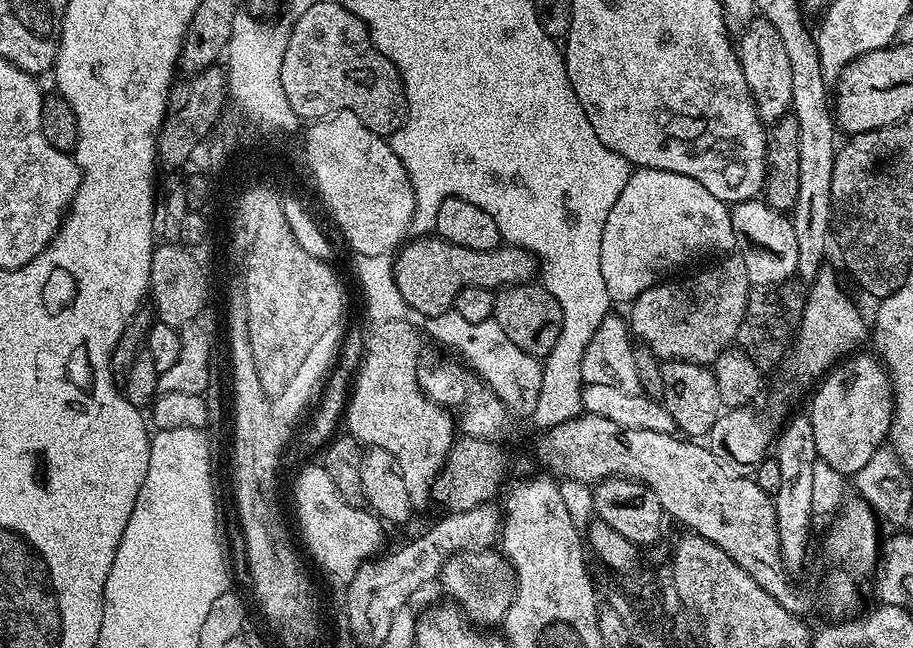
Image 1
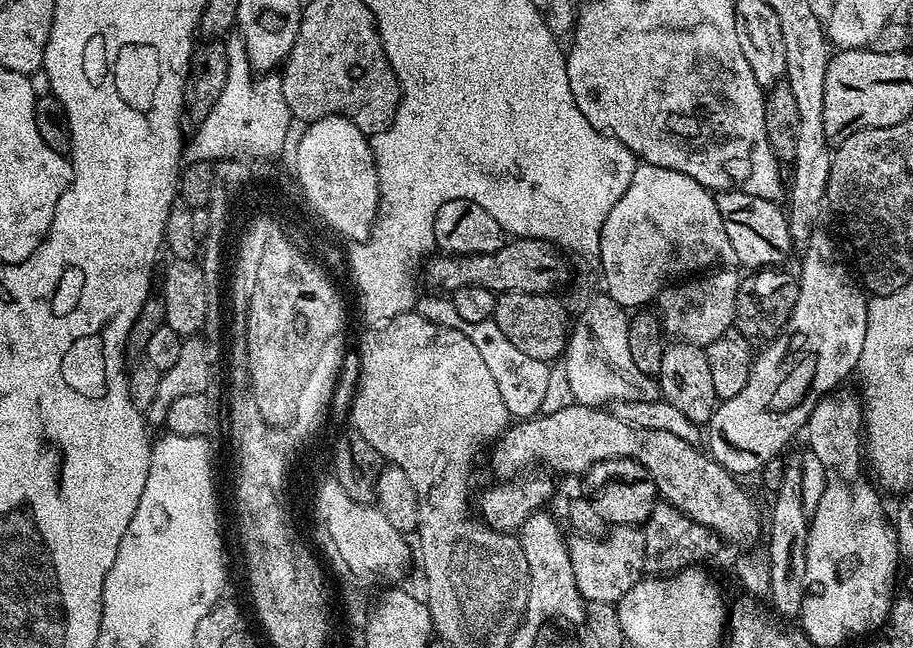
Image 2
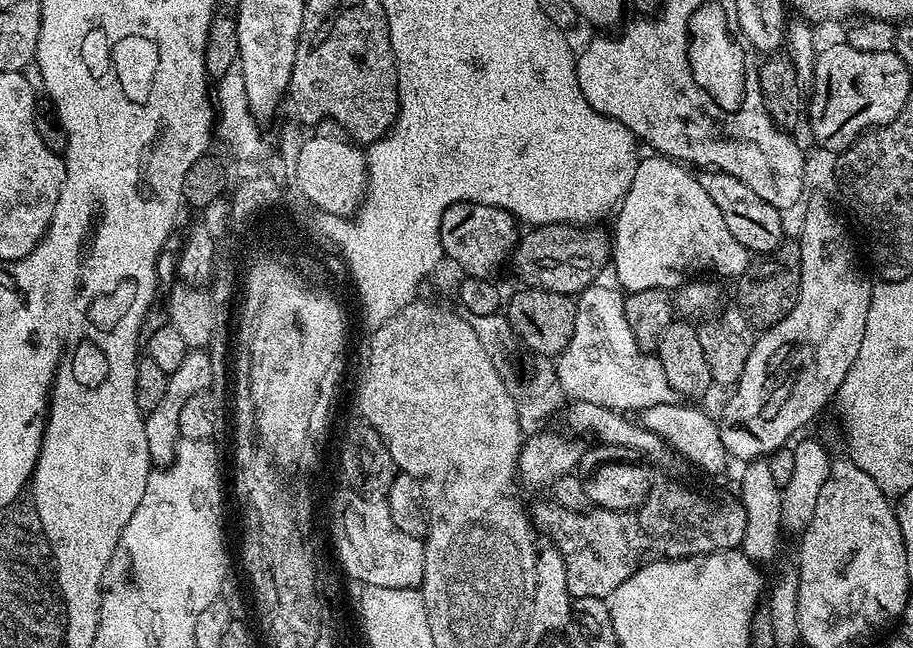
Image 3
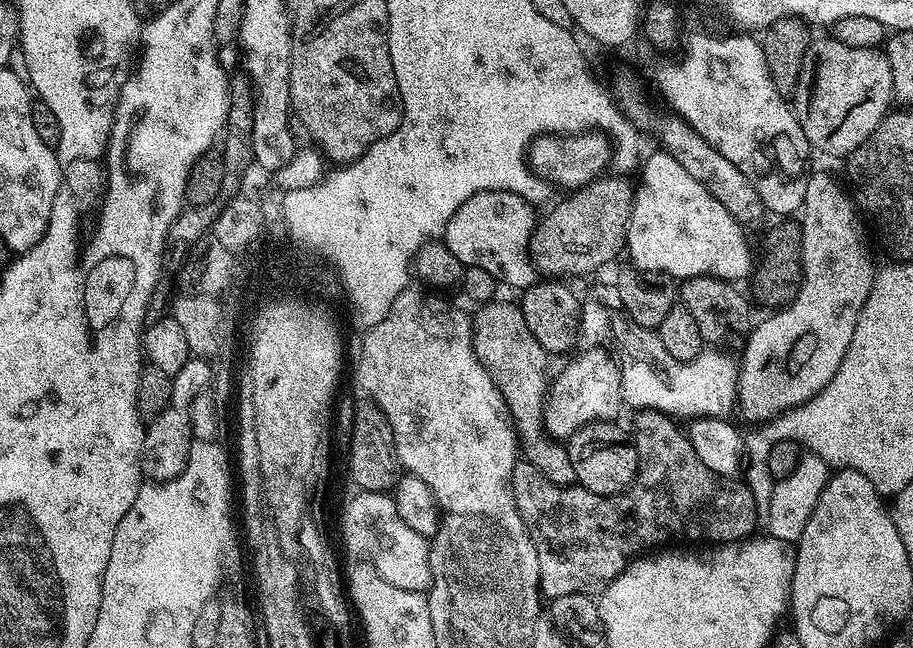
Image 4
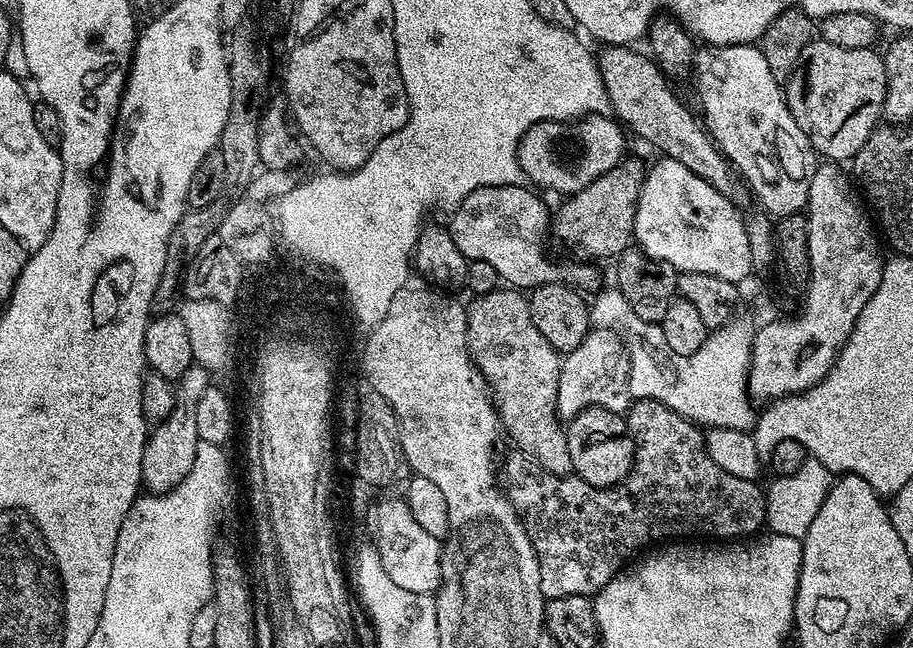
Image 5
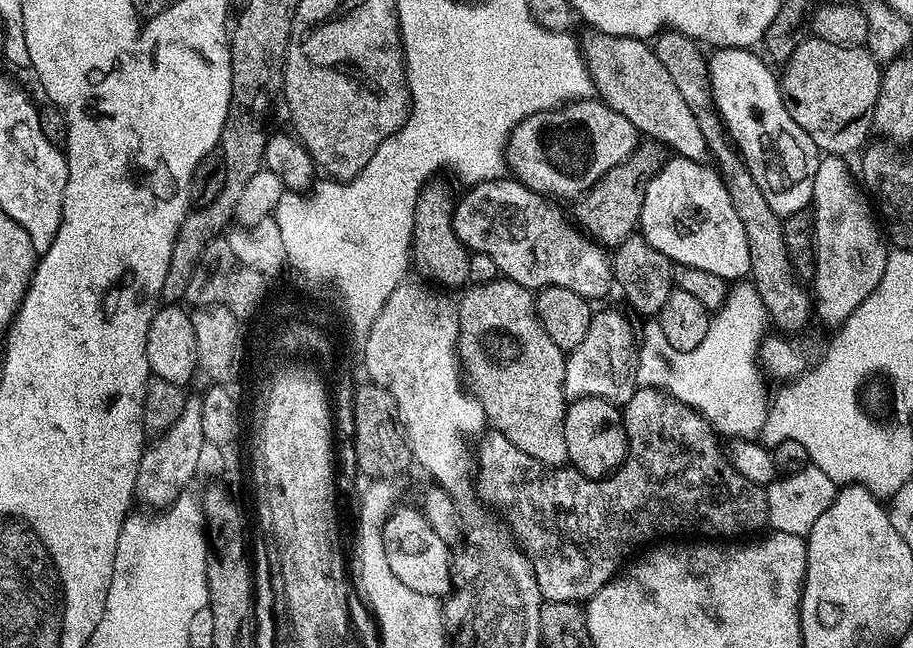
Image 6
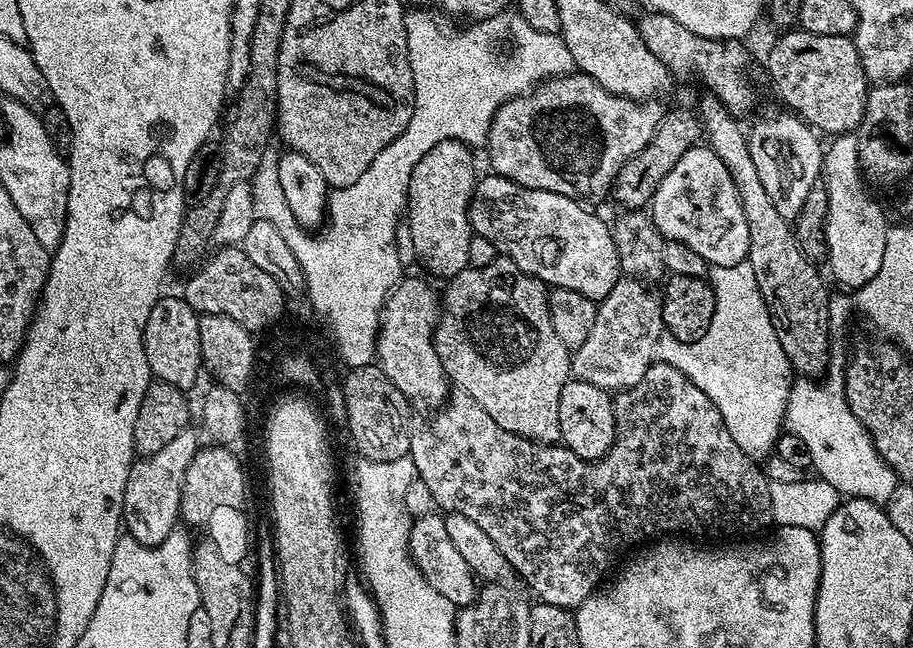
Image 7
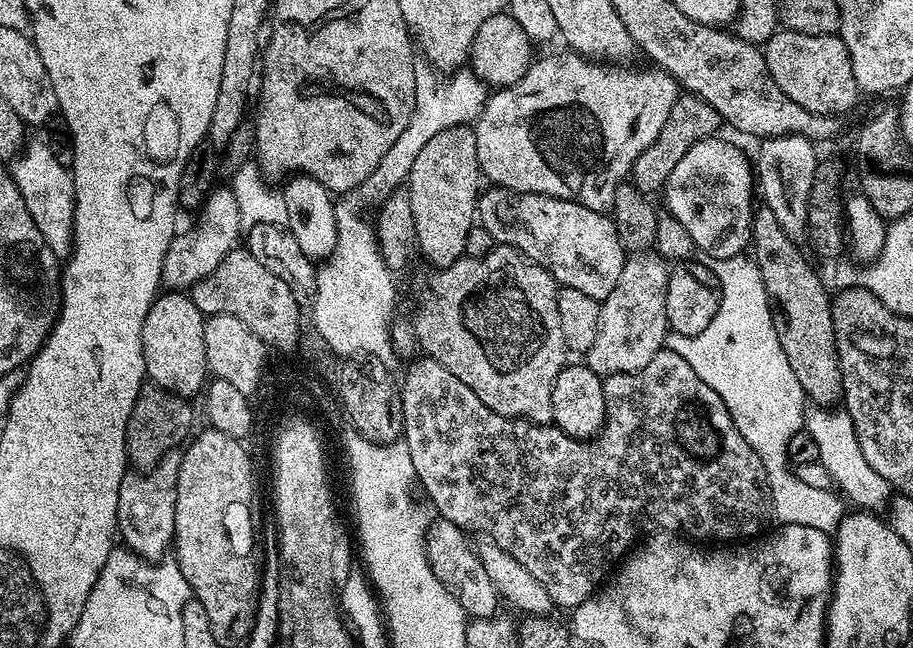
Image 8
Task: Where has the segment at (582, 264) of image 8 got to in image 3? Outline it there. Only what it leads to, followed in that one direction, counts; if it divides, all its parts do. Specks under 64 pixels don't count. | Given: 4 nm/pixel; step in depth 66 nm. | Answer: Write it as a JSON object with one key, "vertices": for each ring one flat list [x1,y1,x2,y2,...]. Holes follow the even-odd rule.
{"vertices":[[465,202,455,204,442,214,440,223,440,241,445,257,458,262,465,274,487,277,500,263,507,261,516,249,518,239,518,221,505,208,495,208,489,204]]}

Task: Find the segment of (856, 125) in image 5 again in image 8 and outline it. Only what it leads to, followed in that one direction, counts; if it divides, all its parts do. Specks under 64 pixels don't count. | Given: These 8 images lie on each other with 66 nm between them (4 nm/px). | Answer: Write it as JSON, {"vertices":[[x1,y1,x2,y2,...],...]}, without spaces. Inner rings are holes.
{"vertices":[[780,30,763,45,762,51,774,82,778,82,786,98,794,98,798,106,837,118,855,106,858,89,854,70,839,35,815,36]]}

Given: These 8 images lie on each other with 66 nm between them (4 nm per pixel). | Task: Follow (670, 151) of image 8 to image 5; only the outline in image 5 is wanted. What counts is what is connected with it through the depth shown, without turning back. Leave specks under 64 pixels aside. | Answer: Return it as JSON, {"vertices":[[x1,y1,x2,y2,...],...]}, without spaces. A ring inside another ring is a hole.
{"vertices":[[621,159,615,168,611,168,608,172,603,172,598,179,590,182,590,186,586,186,580,192,571,193,567,197,568,200,560,209,554,212,554,232,557,232,562,239,568,244,577,244,584,252,589,252,592,256,604,260,607,256,611,258,619,257,621,252,625,252,633,243,634,237,634,218,638,210,638,198,642,194,642,186,644,185,644,177,646,175,646,164,640,160]]}

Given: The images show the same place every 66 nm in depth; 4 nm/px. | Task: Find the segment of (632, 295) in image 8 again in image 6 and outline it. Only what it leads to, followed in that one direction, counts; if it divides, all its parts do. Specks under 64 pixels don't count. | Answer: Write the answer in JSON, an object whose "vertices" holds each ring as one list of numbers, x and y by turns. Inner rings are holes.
{"vertices":[[597,311,591,320,590,330,578,347,571,349,564,364,564,394,567,399,578,397,602,397,618,406,627,404,638,387,637,367,638,332,631,322,620,312]]}

